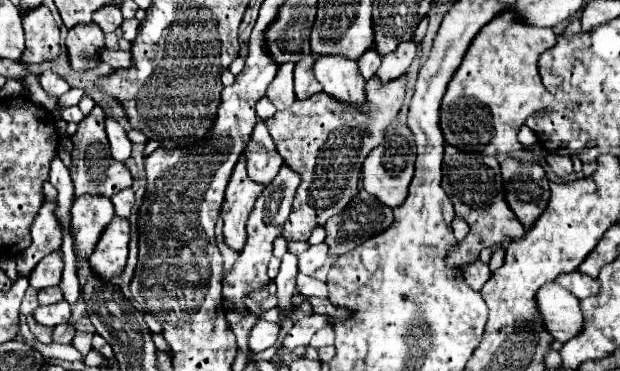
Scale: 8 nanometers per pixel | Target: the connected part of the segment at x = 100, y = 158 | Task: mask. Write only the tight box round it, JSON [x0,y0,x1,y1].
[70,106,134,196]

